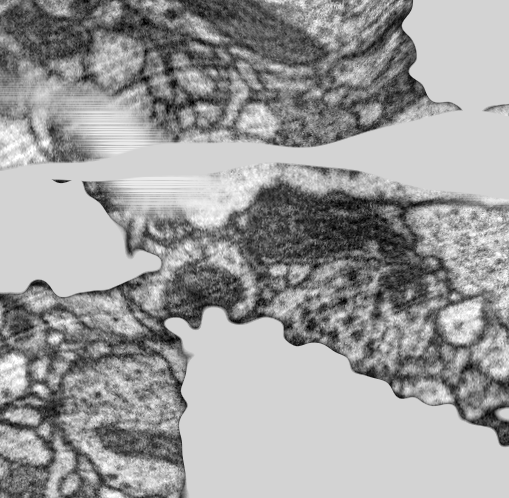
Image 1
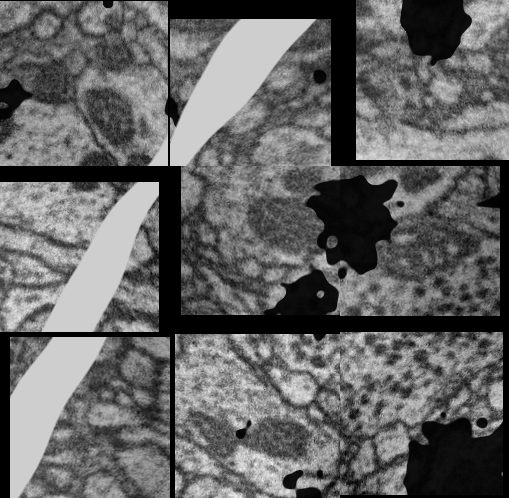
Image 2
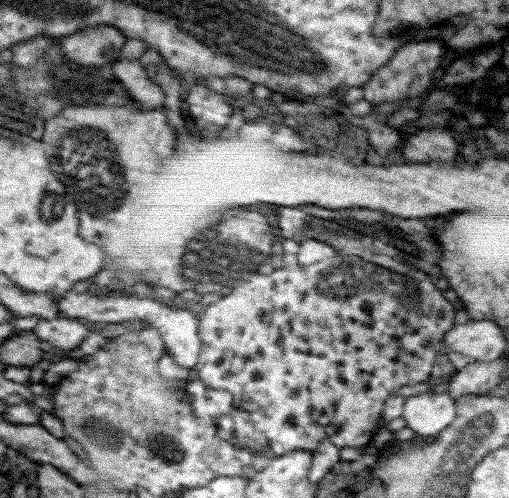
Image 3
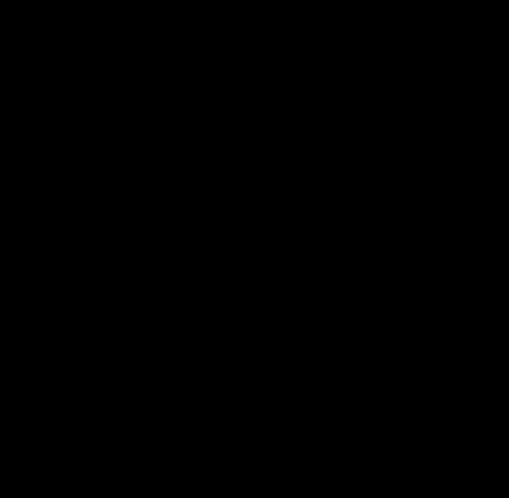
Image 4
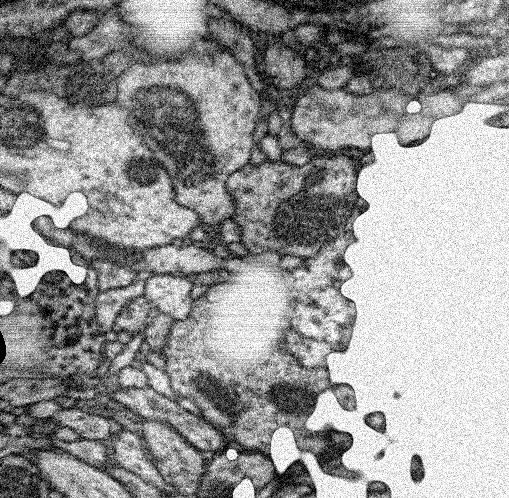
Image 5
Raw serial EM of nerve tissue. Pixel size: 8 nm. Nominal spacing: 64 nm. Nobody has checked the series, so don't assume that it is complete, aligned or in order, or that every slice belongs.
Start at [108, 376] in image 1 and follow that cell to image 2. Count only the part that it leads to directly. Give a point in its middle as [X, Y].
[235, 413]

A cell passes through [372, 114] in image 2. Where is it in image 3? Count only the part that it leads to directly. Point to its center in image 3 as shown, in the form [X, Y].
[288, 141]

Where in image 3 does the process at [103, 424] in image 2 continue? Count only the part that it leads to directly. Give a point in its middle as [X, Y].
[21, 414]

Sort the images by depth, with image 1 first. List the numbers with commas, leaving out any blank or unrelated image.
1, 3, 5, 2

